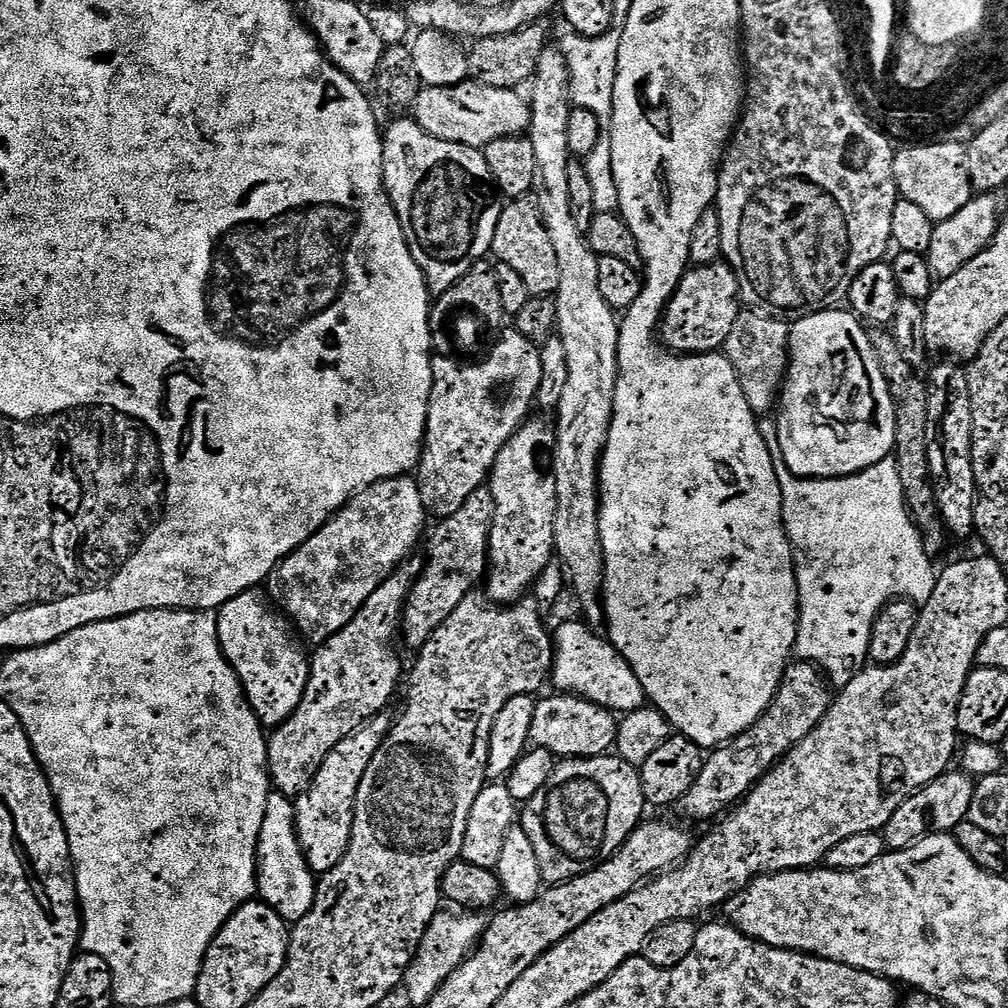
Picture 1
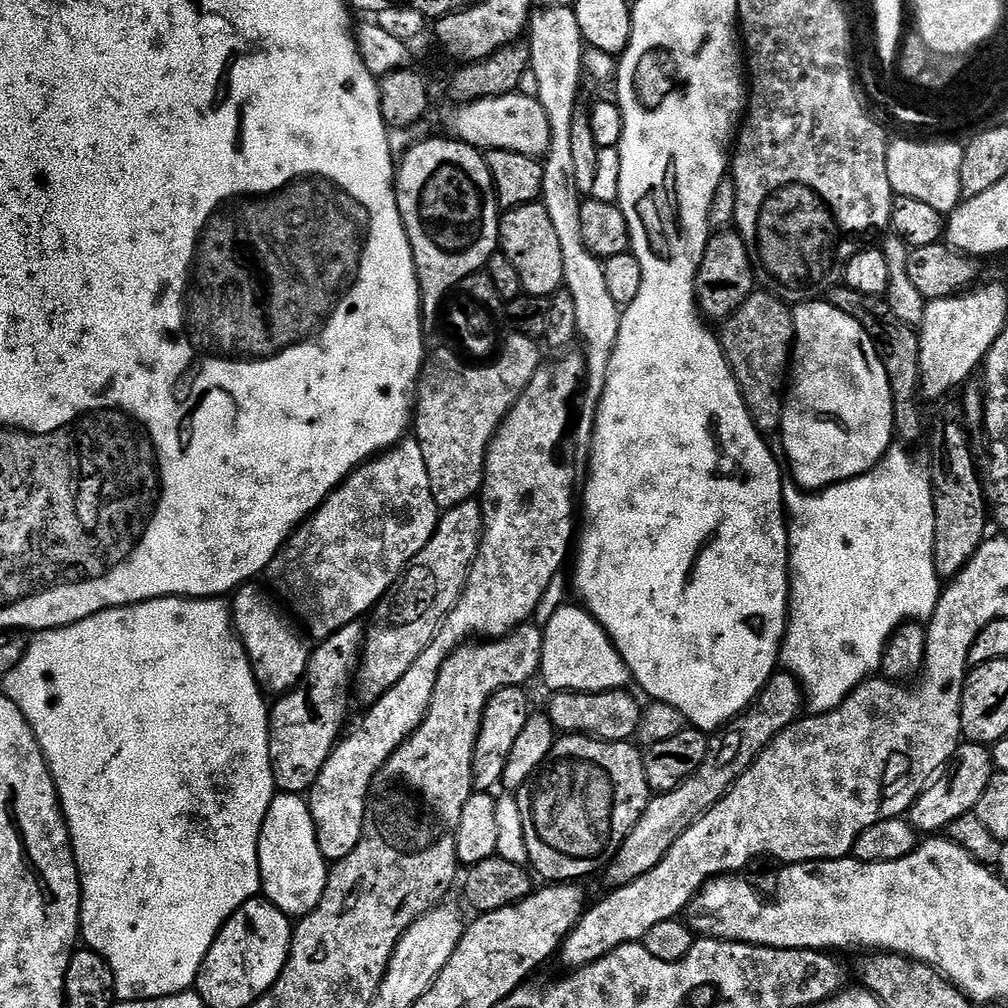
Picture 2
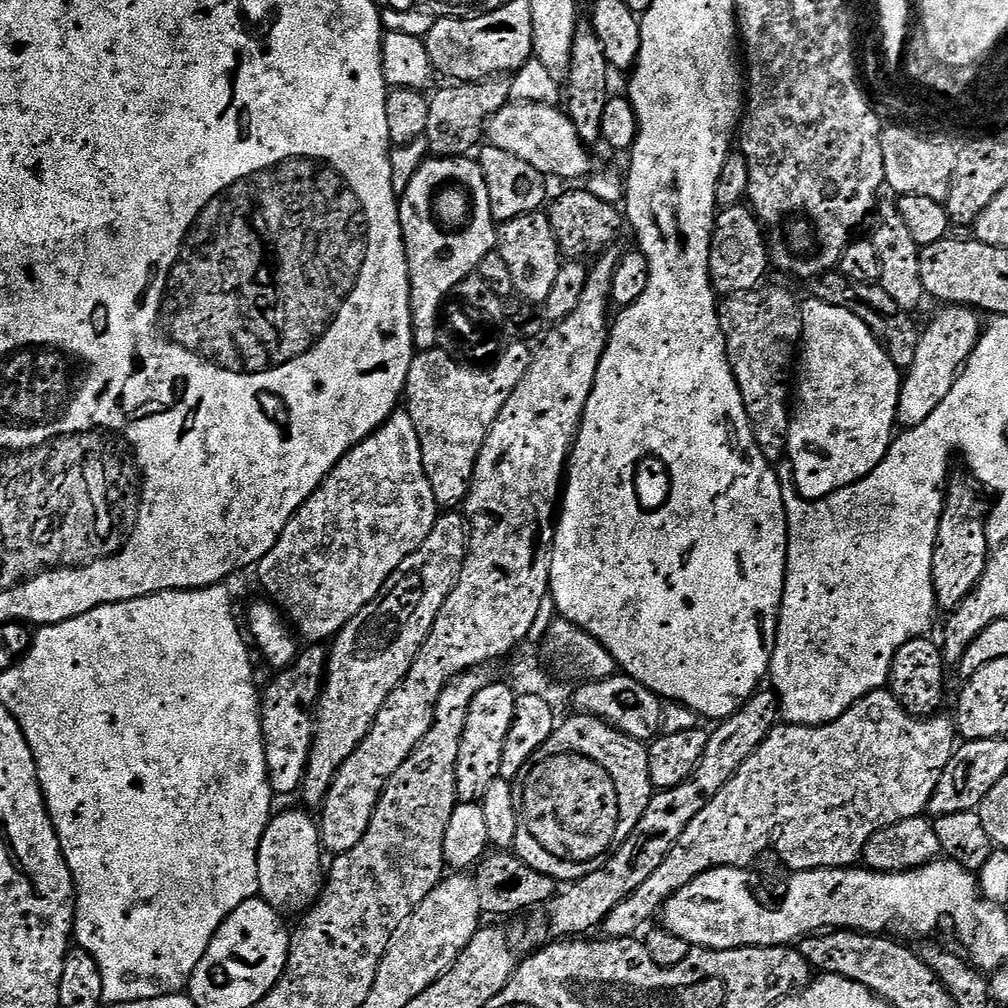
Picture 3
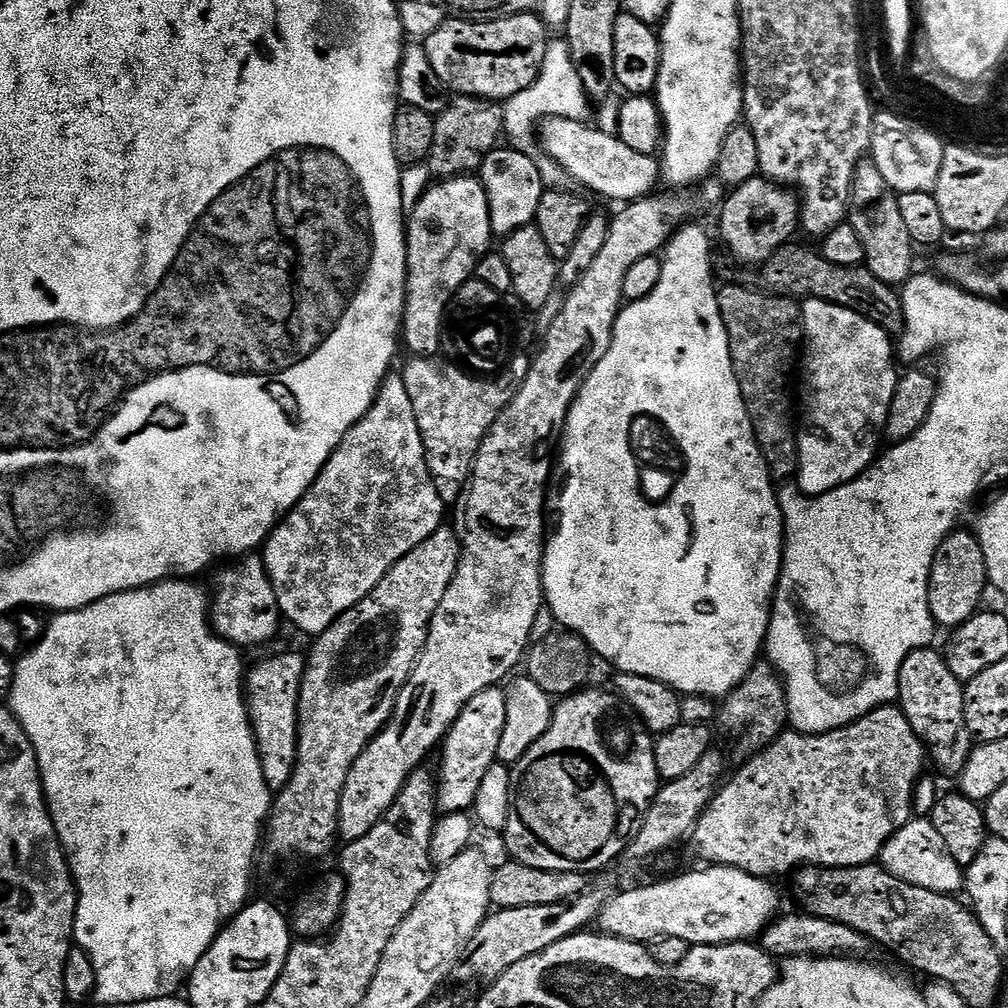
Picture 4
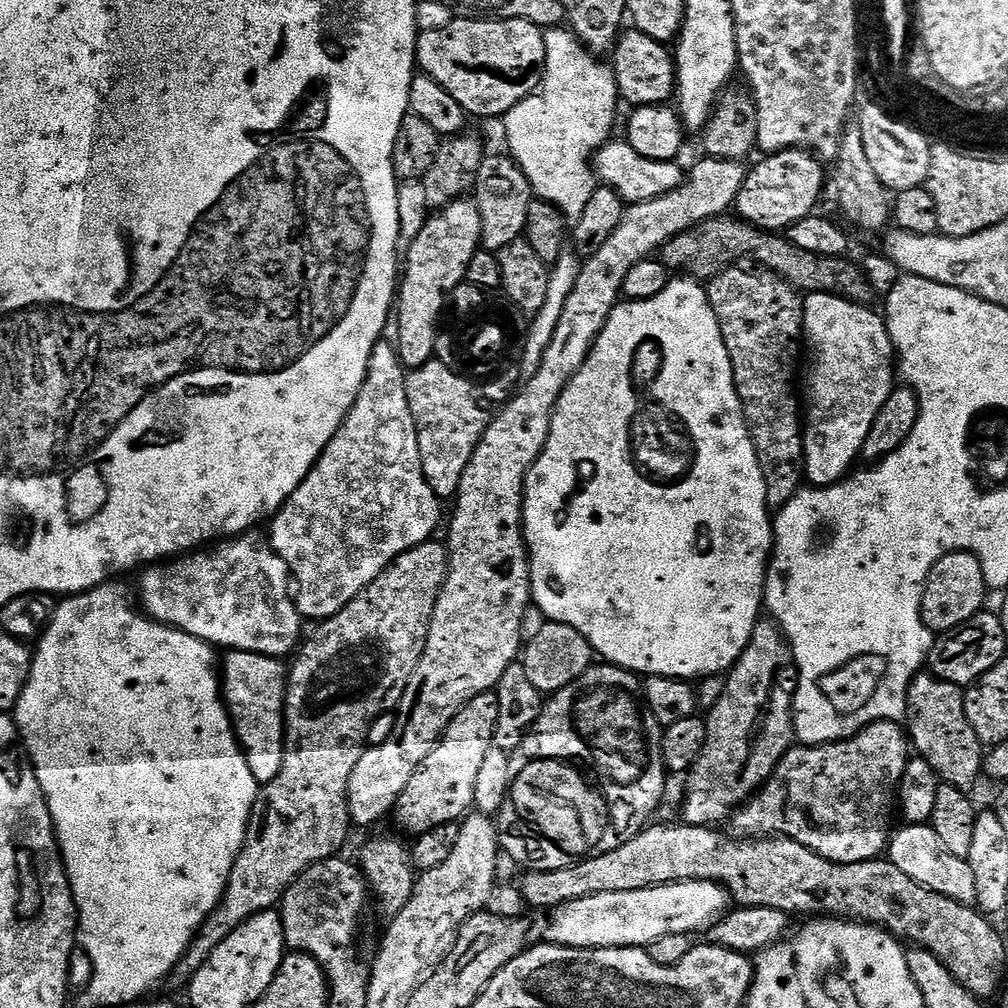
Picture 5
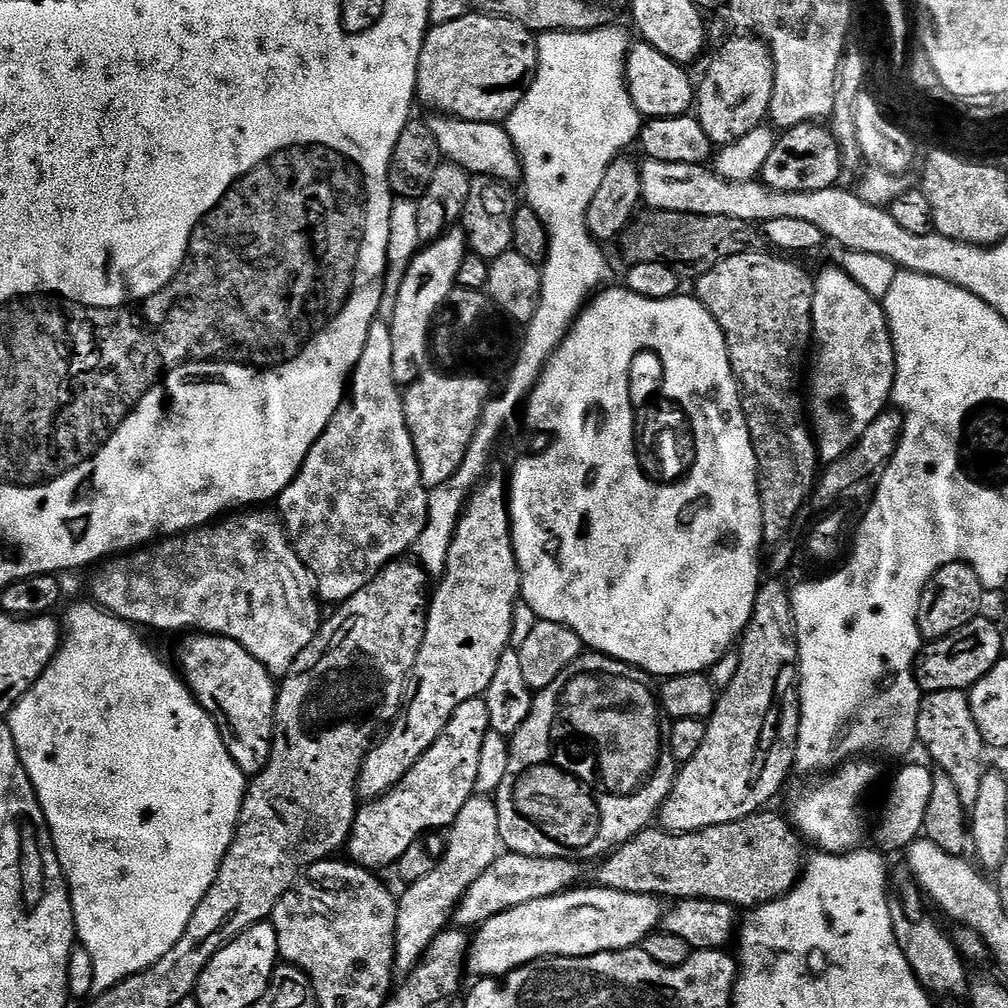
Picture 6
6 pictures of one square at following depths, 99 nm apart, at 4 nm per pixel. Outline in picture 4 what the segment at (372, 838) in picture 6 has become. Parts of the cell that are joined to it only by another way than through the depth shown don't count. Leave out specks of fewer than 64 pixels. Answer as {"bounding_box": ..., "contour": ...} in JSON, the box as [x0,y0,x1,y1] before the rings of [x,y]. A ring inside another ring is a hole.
{"bounding_box":[436,687,506,813],"contour":[[[503,687],[482,690],[482,694],[474,694],[474,698],[466,702],[462,714],[458,714],[452,723],[452,729],[444,737],[439,749],[440,772],[438,771],[436,803],[441,813],[468,812],[475,805],[482,777],[492,764],[497,763],[498,741],[502,739],[505,726],[506,698]]]}

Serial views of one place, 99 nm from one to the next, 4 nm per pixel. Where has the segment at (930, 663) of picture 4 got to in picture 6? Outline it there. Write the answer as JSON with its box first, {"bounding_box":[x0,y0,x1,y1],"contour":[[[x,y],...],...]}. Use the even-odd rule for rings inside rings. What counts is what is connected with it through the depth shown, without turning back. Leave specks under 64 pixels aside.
{"bounding_box":[916,690,986,810],"contour":[[[938,690],[927,693],[920,701],[916,735],[919,743],[928,747],[933,760],[931,763],[939,771],[950,774],[950,779],[958,789],[958,798],[962,798],[964,809],[971,810],[974,802],[978,802],[978,789],[982,786],[986,771],[986,745],[978,730],[978,722],[974,722],[974,714],[970,714],[967,691]]]}

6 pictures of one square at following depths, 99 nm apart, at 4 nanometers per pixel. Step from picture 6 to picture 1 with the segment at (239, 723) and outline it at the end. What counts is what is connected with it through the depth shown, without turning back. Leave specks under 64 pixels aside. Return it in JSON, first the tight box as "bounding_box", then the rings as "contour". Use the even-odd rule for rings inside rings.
{"bounding_box":[268,558,421,798],"contour":[[[416,558],[401,564],[392,575],[384,579],[378,590],[374,590],[374,594],[370,594],[366,603],[356,611],[356,617],[344,629],[333,634],[311,653],[306,690],[298,706],[292,711],[290,718],[282,721],[268,736],[268,775],[275,791],[291,798],[301,796],[318,774],[326,754],[330,754],[330,750],[334,750],[334,746],[338,746],[342,738],[358,731],[372,717],[385,711],[384,707],[400,684],[400,660],[392,649],[392,635],[395,632],[397,635],[404,601],[408,599],[412,585],[420,576],[421,567],[421,561],[416,561]]]}

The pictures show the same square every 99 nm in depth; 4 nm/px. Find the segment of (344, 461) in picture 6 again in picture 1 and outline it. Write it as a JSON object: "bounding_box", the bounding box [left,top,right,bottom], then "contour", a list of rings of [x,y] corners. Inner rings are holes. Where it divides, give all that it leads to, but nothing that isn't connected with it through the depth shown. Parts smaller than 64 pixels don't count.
{"bounding_box":[266,474,426,646],"contour":[[[403,474],[400,476],[391,476],[388,480],[379,480],[376,484],[369,485],[368,488],[361,488],[360,491],[353,494],[353,496],[344,503],[343,508],[335,512],[335,514],[330,517],[330,519],[327,520],[301,548],[291,552],[291,554],[281,562],[280,566],[269,574],[266,581],[266,591],[273,605],[283,609],[288,619],[292,621],[297,633],[299,633],[309,645],[319,646],[323,644],[324,641],[330,639],[333,634],[344,629],[347,624],[356,617],[356,611],[366,603],[370,598],[370,594],[374,594],[374,590],[378,590],[378,586],[382,586],[384,579],[392,575],[401,564],[405,563],[405,561],[413,555],[412,547],[419,542],[420,535],[422,535],[421,540],[425,535],[424,516],[426,517],[426,509],[422,502],[422,494],[420,493],[420,488],[417,486],[415,479],[413,479],[411,475]]]}

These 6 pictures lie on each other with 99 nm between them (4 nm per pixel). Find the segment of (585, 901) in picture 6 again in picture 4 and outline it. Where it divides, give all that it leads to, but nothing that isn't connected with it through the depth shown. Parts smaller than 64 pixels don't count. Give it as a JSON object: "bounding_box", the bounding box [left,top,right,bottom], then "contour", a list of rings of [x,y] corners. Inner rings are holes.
{"bounding_box":[598,866,781,946],"contour":[[[704,866],[701,872],[684,872],[661,884],[648,884],[645,888],[632,888],[629,892],[617,891],[601,910],[598,928],[609,936],[620,936],[624,940],[637,942],[647,942],[659,936],[682,938],[690,946],[748,942],[759,937],[781,911],[780,896],[768,884],[771,883],[765,877],[752,876],[741,868]]]}

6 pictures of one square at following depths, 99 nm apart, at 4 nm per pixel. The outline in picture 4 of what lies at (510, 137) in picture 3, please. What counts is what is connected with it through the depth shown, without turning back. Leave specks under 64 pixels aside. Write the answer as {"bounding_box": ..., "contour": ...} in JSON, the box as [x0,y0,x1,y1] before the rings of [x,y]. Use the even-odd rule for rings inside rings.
{"bounding_box":[538,119,661,202],"contour":[[[550,119],[543,121],[538,128],[538,136],[544,139],[544,153],[560,168],[565,177],[577,180],[584,188],[605,196],[608,200],[631,202],[643,200],[653,191],[661,179],[659,161],[656,156],[638,154],[630,150],[619,136],[611,131],[599,132],[591,128],[591,123],[578,120]]]}

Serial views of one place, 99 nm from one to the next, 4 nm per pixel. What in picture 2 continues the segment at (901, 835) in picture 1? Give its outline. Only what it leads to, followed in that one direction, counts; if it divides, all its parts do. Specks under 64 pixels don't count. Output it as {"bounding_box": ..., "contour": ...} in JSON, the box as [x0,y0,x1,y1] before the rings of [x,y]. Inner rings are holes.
{"bounding_box":[906,743,993,834],"contour":[[[961,743],[943,771],[912,801],[912,807],[906,813],[907,822],[920,834],[943,833],[949,824],[975,809],[978,798],[982,796],[982,790],[986,790],[992,775],[993,753],[983,744]]]}

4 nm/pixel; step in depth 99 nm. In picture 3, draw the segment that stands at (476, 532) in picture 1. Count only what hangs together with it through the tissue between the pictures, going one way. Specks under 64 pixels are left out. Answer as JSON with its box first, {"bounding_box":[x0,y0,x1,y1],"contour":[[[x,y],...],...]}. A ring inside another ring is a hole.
{"bounding_box":[302,510,468,805],"contour":[[[448,510],[445,514],[437,515],[434,530],[394,570],[390,587],[376,599],[369,602],[364,609],[340,632],[337,632],[326,652],[326,671],[320,690],[320,698],[316,706],[316,734],[312,737],[312,749],[308,759],[308,769],[304,775],[302,797],[308,804],[323,805],[326,794],[338,774],[338,770],[358,750],[358,746],[371,730],[372,723],[378,718],[382,706],[390,698],[390,694],[406,678],[410,666],[420,653],[420,648],[426,642],[446,598],[454,590],[456,580],[468,557],[468,522],[456,510]]]}

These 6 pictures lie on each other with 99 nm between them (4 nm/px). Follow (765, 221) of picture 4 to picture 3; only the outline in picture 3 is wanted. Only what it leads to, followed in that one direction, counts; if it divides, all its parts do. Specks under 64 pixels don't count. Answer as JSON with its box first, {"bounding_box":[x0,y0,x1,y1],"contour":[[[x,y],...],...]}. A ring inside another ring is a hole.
{"bounding_box":[710,203,770,297],"contour":[[[738,203],[733,208],[722,208],[716,213],[716,225],[712,231],[712,245],[710,246],[710,278],[712,287],[721,297],[737,296],[739,292],[750,292],[761,287],[760,279],[770,272],[768,259],[768,241],[765,229],[756,218],[751,207]]]}

